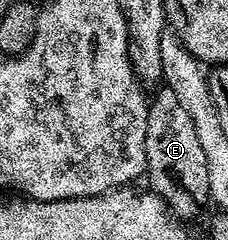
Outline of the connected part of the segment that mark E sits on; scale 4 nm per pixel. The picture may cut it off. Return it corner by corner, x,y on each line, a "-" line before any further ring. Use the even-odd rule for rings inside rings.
161,88
156,95
153,93
148,104
146,160
147,185
152,193
159,194
169,210
177,215
196,214
204,205
209,205
209,169
201,141
198,140
189,112
186,112
174,92
167,88

